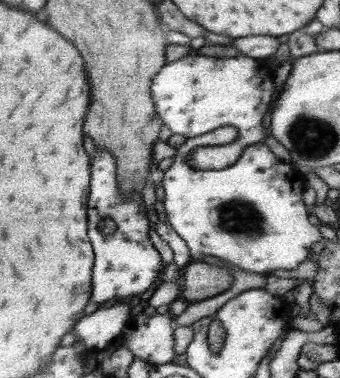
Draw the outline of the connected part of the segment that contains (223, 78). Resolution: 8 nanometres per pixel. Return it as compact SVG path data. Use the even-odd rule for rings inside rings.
M188 55L166 65L157 74L153 84L158 113L174 134L182 134L190 140L222 126L238 129L239 138L233 144L204 146L189 154L189 165L199 170L230 168L236 163L240 150L266 142L268 128L264 126L264 120L270 110L274 92L276 82L272 70L250 56L216 58Z

